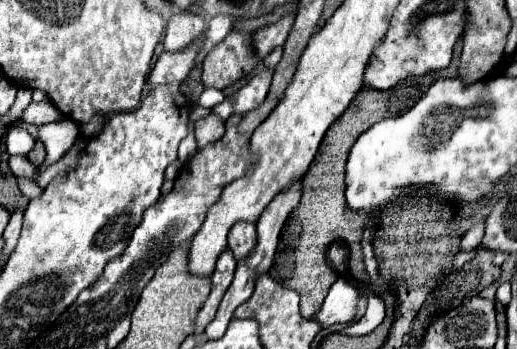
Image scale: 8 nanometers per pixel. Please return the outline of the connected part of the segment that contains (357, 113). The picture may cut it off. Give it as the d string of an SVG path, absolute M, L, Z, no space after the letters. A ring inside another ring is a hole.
M407 80L399 82L397 86L389 90L375 90L375 88L361 88L355 100L349 104L349 108L343 112L339 120L335 120L325 134L321 148L317 156L313 158L313 164L309 166L309 172L303 176L303 196L293 210L293 214L287 218L279 248L275 254L275 264L271 266L269 274L281 282L283 286L295 290L301 294L301 316L313 318L317 314L317 308L321 308L329 288L339 278L339 274L329 266L327 262L327 248L335 240L349 242L349 232L363 232L367 226L365 214L345 212L345 162L351 146L355 140L373 124L383 118L395 118L409 110L417 100L421 98L421 90L417 84L411 84ZM297 222L299 222L299 236L297 236Z

